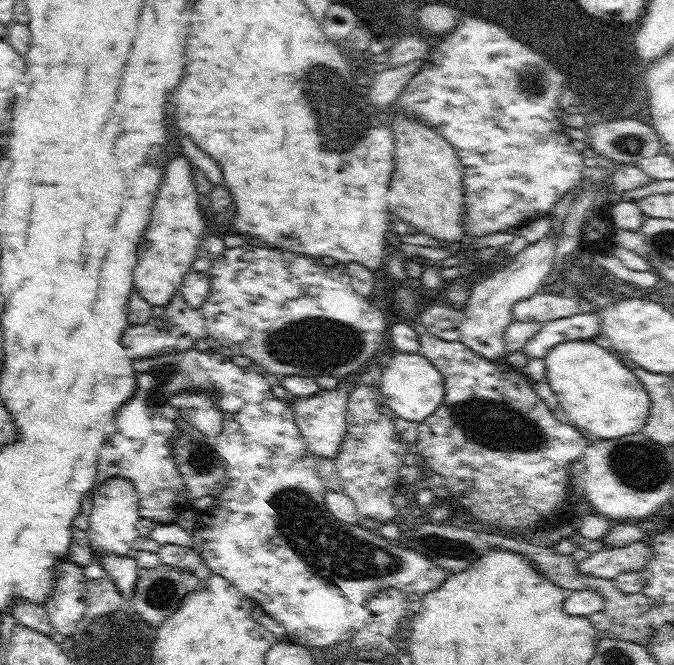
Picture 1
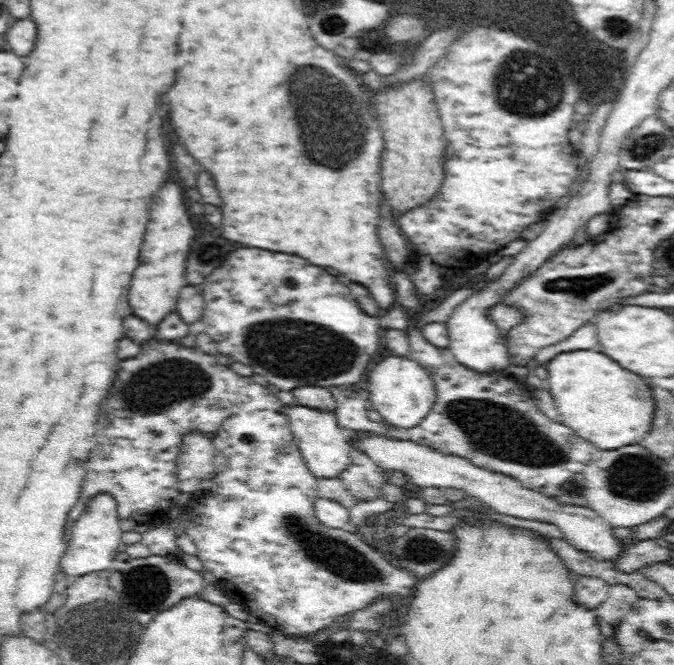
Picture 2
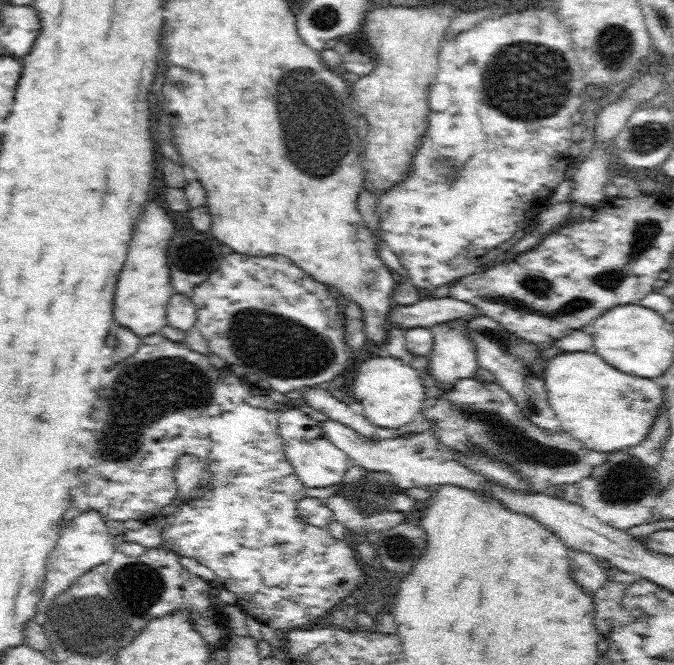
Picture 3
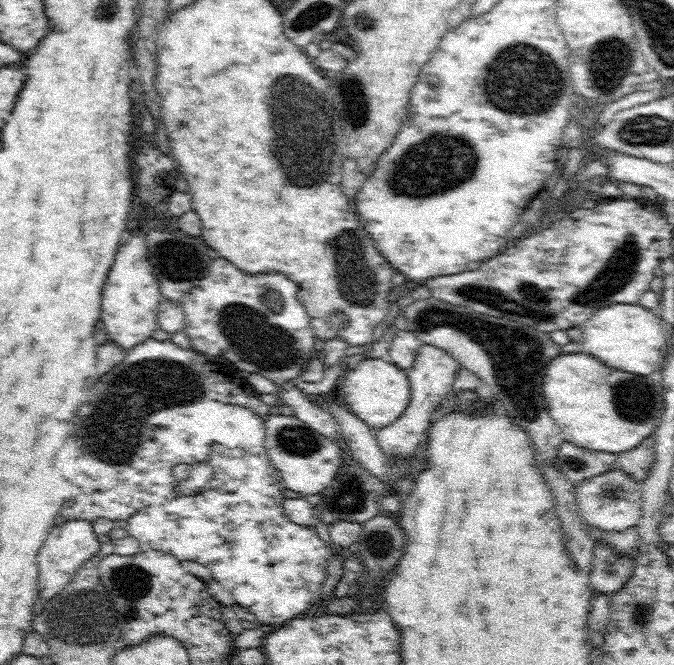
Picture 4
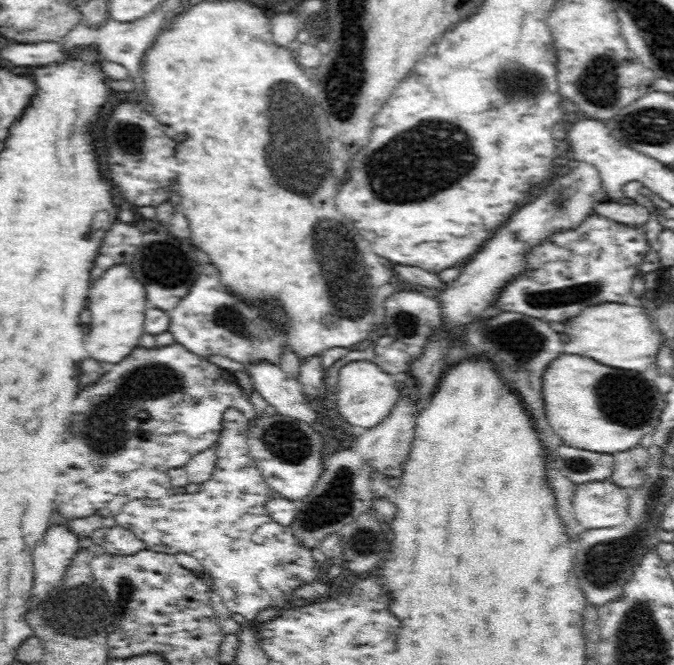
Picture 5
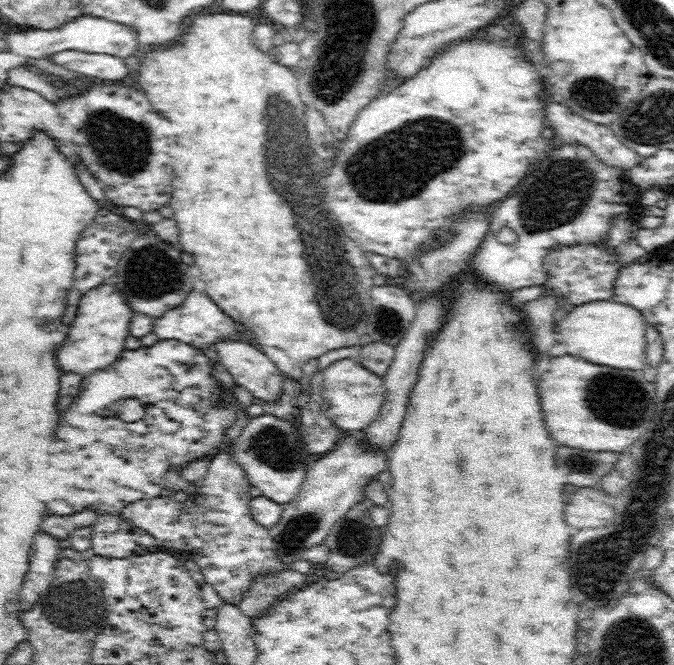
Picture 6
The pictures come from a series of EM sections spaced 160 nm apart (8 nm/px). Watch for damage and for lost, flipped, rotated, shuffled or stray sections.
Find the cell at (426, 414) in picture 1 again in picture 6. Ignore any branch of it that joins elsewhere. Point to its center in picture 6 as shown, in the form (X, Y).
(352, 398)

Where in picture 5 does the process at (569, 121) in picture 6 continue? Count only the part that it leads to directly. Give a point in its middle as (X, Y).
(590, 141)

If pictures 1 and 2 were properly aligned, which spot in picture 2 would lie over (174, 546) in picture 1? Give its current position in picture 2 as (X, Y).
(168, 540)

